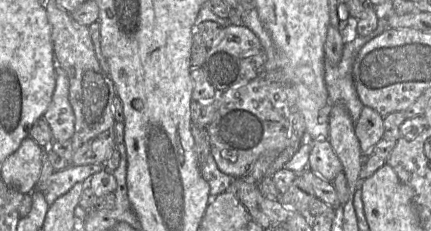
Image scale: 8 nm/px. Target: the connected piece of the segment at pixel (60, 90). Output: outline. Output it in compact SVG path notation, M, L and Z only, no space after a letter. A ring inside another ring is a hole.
M54 55L56 84L51 102L43 118L49 124L54 141L71 140L75 131L75 116L69 102L69 80L65 70Z

